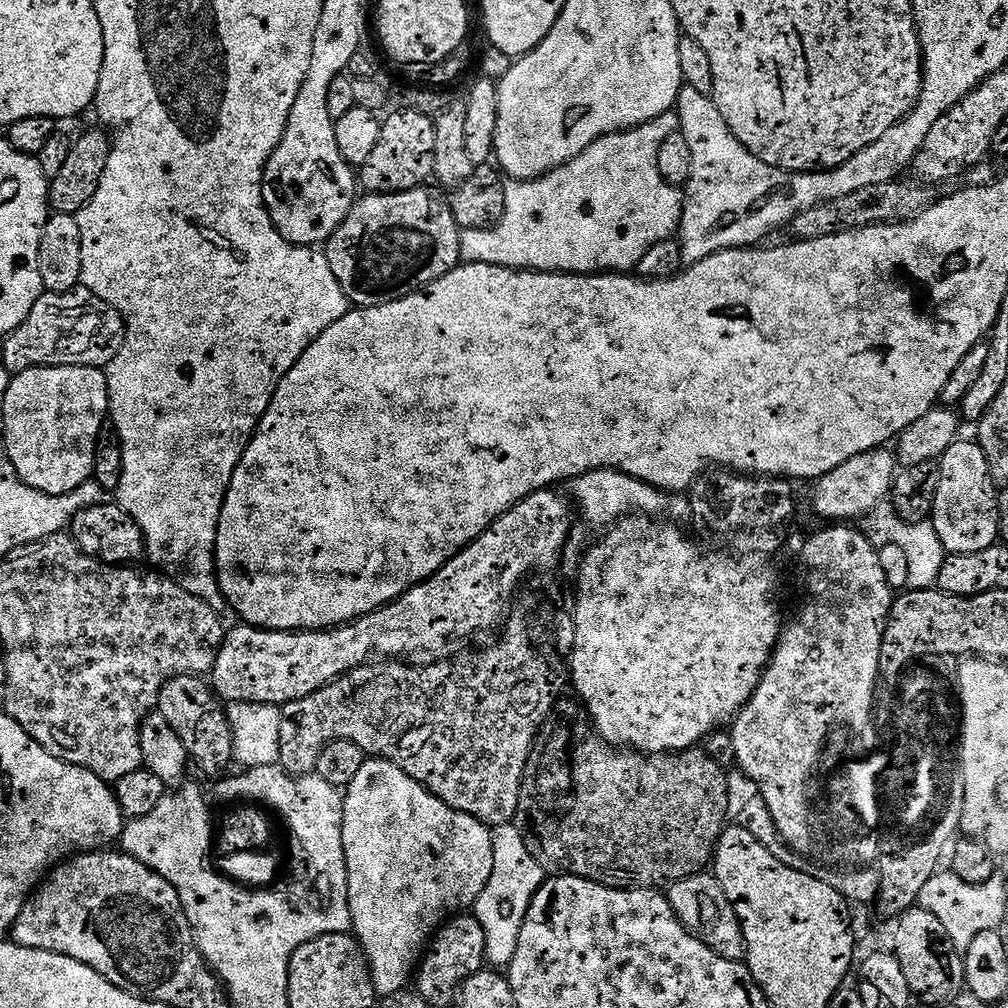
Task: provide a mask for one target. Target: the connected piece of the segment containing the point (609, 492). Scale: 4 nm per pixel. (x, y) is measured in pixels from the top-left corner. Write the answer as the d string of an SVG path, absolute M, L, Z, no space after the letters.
M600 468L598 471L588 471L571 481L568 490L578 498L578 502L583 505L584 513L587 513L585 525L579 524L574 533L568 536L565 549L567 554L571 556L569 568L575 577L579 575L581 562L584 561L584 555L590 546L588 531L593 528L598 530L597 532L605 531L616 524L617 521L637 512L651 516L667 516L666 514L670 514L677 516L677 518L672 517L677 521L684 519L686 522L691 521L693 516L691 497L687 493L662 491L648 483L642 483L633 478L632 475L627 475L616 468Z

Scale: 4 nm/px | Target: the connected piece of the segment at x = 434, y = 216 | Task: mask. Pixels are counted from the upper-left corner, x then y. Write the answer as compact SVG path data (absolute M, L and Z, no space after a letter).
M427 187L412 188L408 192L382 192L364 194L353 204L350 214L334 230L326 242L326 255L334 278L358 308L373 308L386 302L398 302L410 294L419 292L428 284L442 278L461 263L460 236L462 229L456 223L451 203L440 196L431 196Z

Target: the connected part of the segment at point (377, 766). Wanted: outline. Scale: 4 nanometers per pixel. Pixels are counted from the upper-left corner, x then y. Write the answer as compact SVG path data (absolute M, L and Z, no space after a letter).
M379 758L365 759L364 765L357 776L346 785L344 798L344 825L342 825L342 840L348 867L348 905L352 911L352 928L354 935L364 949L368 958L368 966L372 970L372 984L376 988L377 997L393 996L395 992L403 992L409 987L414 973L426 951L426 945L436 935L438 929L449 918L471 909L477 903L483 888L490 881L491 870L495 862L493 846L493 829L480 820L475 820L470 814L456 812L451 804L444 804L437 796L433 796L424 785L419 784L410 774L406 774L396 764Z

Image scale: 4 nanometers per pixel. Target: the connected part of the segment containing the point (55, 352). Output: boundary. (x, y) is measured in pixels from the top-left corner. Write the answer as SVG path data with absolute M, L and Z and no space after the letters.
M77 286L70 292L45 291L30 314L5 340L2 359L9 372L50 366L107 369L124 341L124 316L92 291Z

